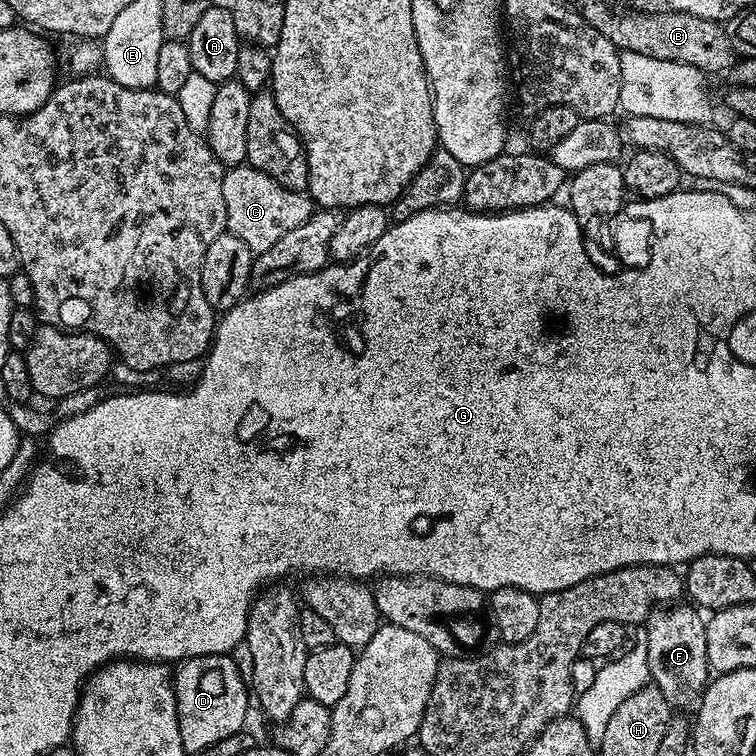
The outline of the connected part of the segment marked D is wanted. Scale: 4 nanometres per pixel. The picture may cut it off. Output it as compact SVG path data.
M231 655L190 658L177 668L180 669L174 672L176 709L185 753L206 750L206 746L214 746L214 742L222 742L222 738L230 738L230 734L245 727L250 688L240 677L238 666L232 661Z

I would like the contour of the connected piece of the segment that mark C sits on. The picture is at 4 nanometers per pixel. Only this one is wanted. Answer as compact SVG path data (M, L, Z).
M247 163L237 164L225 171L222 198L226 198L227 231L232 232L234 238L242 238L242 242L246 242L246 246L250 246L250 250L254 254L270 250L270 246L274 246L274 242L278 242L278 238L283 238L289 230L294 230L294 226L302 226L302 222L306 222L306 218L310 218L310 214L314 210L314 201L307 191L290 190L286 186L274 182L274 178L270 178L270 174L262 174L262 170L253 168Z

